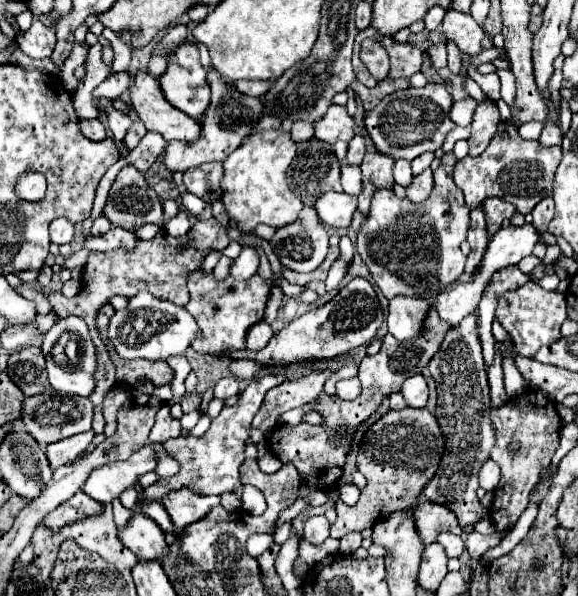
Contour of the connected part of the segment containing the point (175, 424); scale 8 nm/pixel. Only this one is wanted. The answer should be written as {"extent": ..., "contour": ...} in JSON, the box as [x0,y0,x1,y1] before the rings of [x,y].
{"extent":[149,403,181,443],"contour":[[[165,403],[165,405],[159,409],[159,413],[155,415],[155,425],[153,425],[153,429],[151,429],[149,441],[151,441],[151,443],[163,443],[163,441],[173,439],[173,437],[179,437],[179,435],[181,435],[181,423],[171,417],[169,405]]]}

